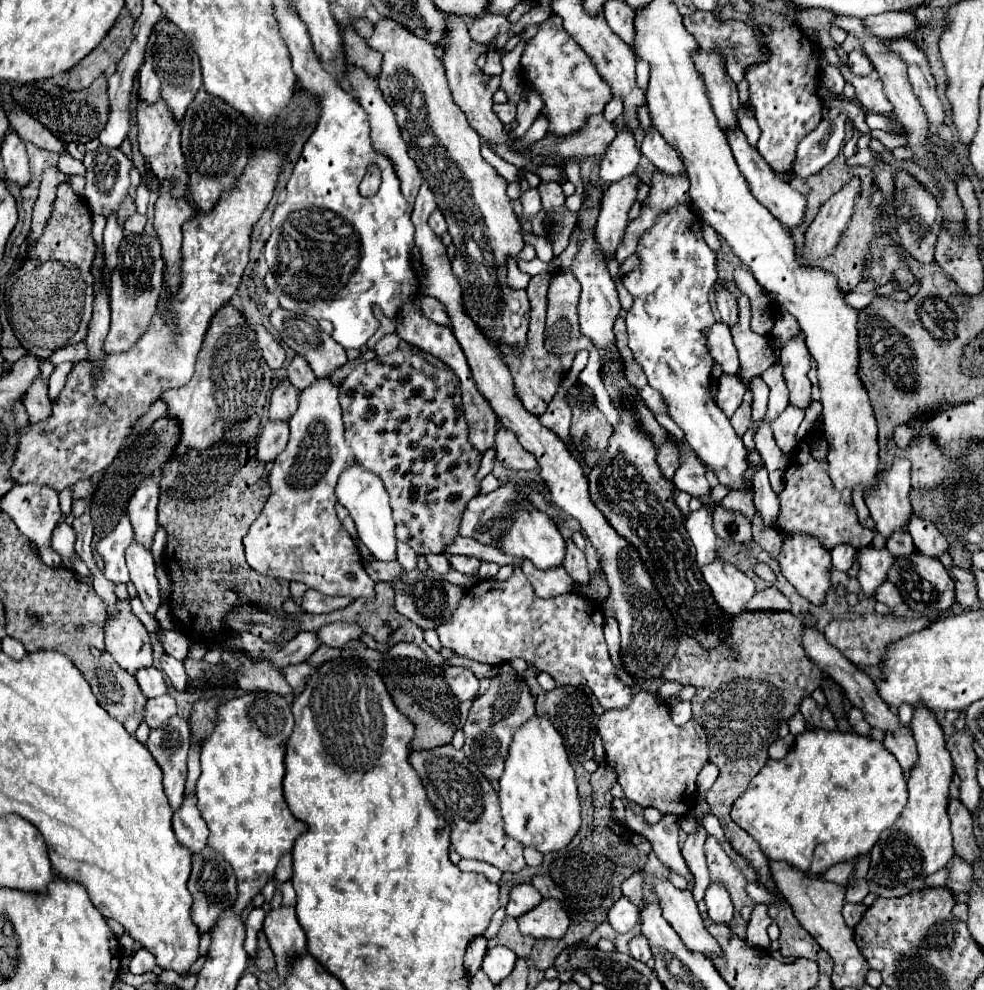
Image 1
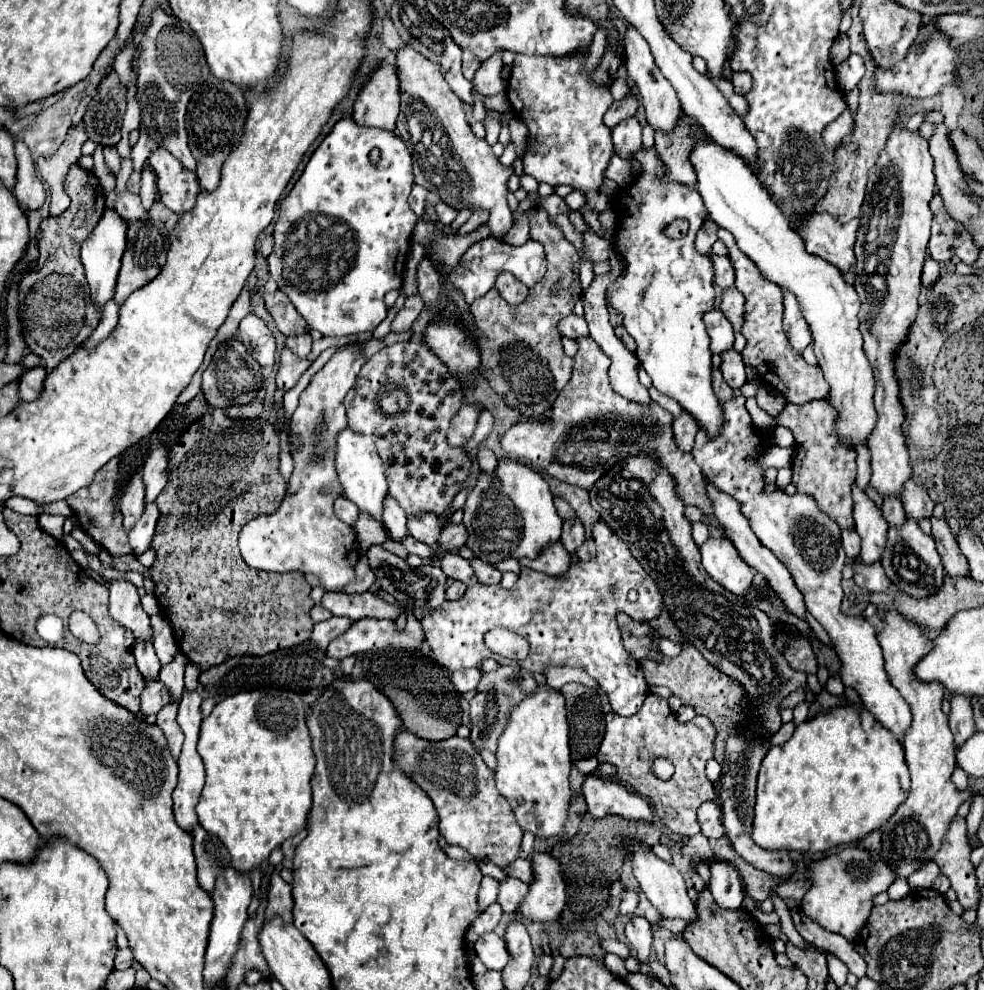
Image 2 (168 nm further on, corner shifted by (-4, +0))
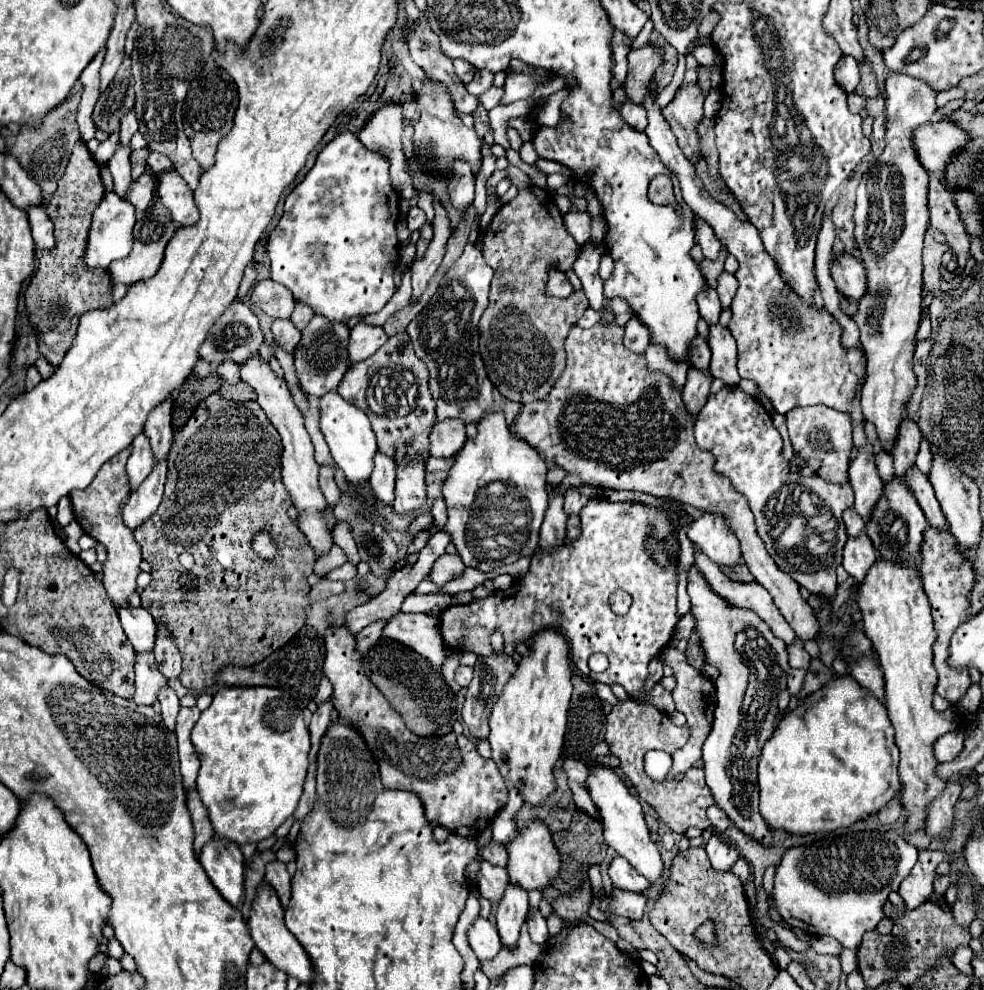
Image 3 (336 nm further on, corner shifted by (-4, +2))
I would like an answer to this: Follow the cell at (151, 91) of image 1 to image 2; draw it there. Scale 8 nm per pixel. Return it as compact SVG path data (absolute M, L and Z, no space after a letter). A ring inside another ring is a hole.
M141 121L141 127L139 127L139 133L141 133L141 137L139 137L139 141L135 143L135 147L131 149L131 159L133 159L133 169L135 169L135 171L141 171L141 169L143 169L143 165L145 165L149 153L157 147L157 143L149 137L149 133L147 133L143 121Z

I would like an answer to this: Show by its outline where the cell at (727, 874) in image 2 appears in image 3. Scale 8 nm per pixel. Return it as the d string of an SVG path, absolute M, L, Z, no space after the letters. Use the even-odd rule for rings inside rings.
M713 833L713 837L707 841L705 849L707 849L709 861L715 871L729 871L731 865L739 859L737 847L729 847L729 843L725 843L719 833Z

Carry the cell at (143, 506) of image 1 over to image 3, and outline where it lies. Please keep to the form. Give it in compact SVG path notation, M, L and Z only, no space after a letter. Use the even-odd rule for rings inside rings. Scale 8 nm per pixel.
M169 397L165 403L159 403L159 407L149 413L149 419L145 423L145 433L151 439L151 447L157 461L165 459L171 449L173 439L171 409L173 409L173 397Z

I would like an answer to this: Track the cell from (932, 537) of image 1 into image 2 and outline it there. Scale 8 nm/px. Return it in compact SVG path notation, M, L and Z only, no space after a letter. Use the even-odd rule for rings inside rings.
M913 477L905 485L901 501L905 505L905 515L913 521L919 521L921 517L929 517L929 513L933 513L933 501L929 501L927 491Z

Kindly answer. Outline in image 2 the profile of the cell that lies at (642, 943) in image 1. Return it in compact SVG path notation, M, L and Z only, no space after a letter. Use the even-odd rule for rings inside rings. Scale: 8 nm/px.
M631 917L629 923L625 925L625 937L631 949L635 949L639 961L647 961L651 953L651 943L653 943L653 933L651 933L651 923L643 917Z

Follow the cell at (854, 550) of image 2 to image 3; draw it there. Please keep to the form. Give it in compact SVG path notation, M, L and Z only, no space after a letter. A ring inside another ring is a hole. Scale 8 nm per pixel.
M853 507L843 511L843 521L847 525L847 535L849 537L855 537L855 535L859 535L865 529L865 521L857 515L857 511L853 511Z

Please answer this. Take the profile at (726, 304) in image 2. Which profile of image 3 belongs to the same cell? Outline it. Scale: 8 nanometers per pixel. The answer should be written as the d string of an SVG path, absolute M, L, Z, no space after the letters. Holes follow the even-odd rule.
M723 271L717 279L717 293L719 293L719 299L721 299L723 307L731 305L731 299L733 299L735 291L737 291L737 279L731 273Z

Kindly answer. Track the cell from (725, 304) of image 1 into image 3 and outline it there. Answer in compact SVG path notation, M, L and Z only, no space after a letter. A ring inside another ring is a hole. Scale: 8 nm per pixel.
M695 215L695 241L701 245L703 249L703 255L713 259L719 255L719 249L721 249L721 241L717 239L713 227L709 227L709 223L705 223L705 219L697 219Z

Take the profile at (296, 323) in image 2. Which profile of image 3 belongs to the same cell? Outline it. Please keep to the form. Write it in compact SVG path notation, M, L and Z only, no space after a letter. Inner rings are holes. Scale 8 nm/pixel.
M263 279L253 287L251 301L273 319L289 319L295 309L293 293L273 279Z

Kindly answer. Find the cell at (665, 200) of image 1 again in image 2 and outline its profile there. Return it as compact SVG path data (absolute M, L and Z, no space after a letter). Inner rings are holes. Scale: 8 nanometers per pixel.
M685 117L683 121L677 121L677 127L673 129L671 135L663 135L663 133L655 133L655 149L659 155L659 161L665 169L663 179L665 181L673 181L673 183L681 183L681 185L695 185L695 171L689 163L689 149L693 147L693 137L689 133L689 121L691 125L697 121L693 121L691 117Z

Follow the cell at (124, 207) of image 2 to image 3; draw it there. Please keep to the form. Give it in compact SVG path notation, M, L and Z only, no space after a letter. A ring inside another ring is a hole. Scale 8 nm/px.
M119 143L115 155L107 161L107 167L109 167L109 171L111 171L111 175L113 175L113 181L115 181L115 193L117 193L119 197L125 197L125 191L127 191L127 187L131 185L129 153L131 153L131 149L129 149L129 147L123 147L123 145Z

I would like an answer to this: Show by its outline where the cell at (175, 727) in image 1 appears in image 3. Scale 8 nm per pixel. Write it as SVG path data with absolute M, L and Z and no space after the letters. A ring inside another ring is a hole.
M163 687L157 695L159 703L161 703L161 717L163 717L163 723L169 727L169 729L175 729L175 717L177 717L177 711L179 711L179 697L175 695L175 691L171 687Z

